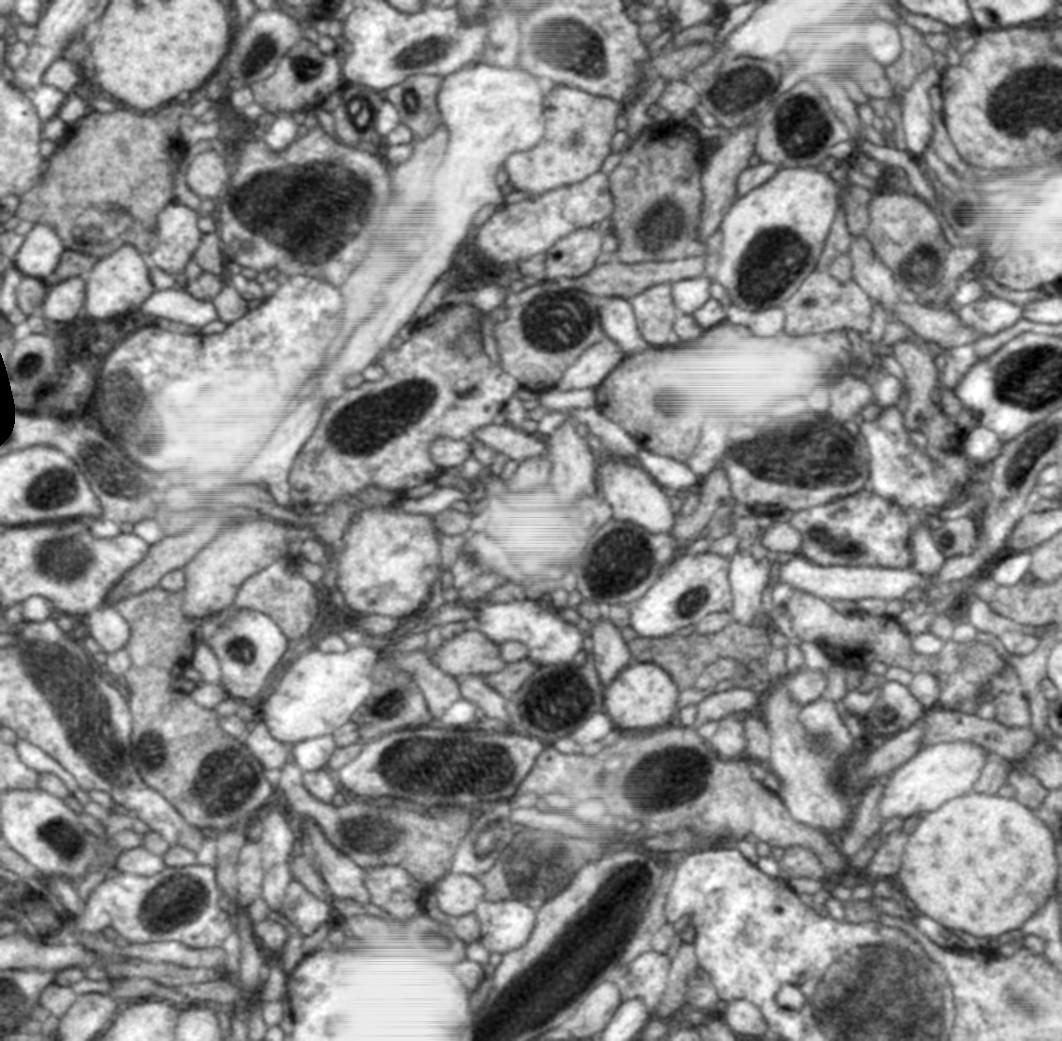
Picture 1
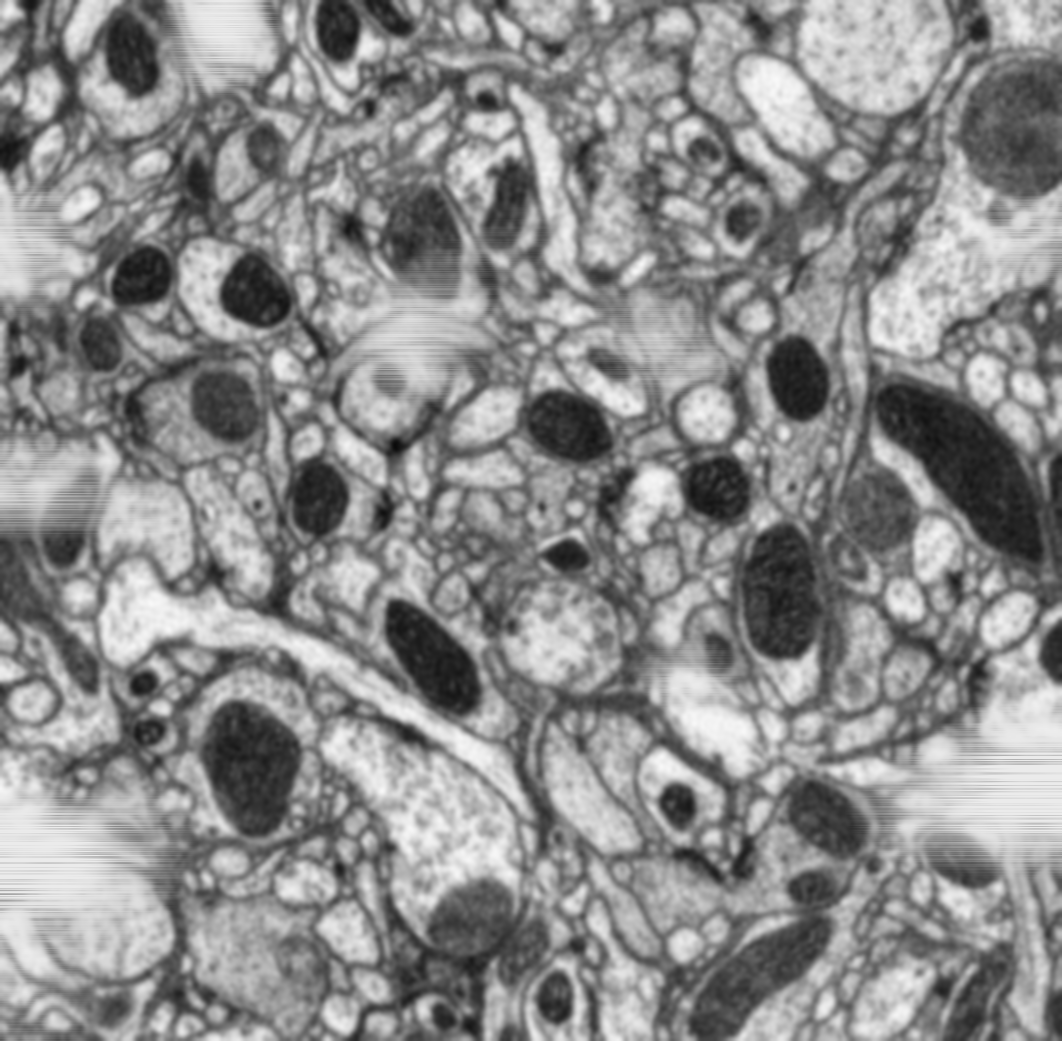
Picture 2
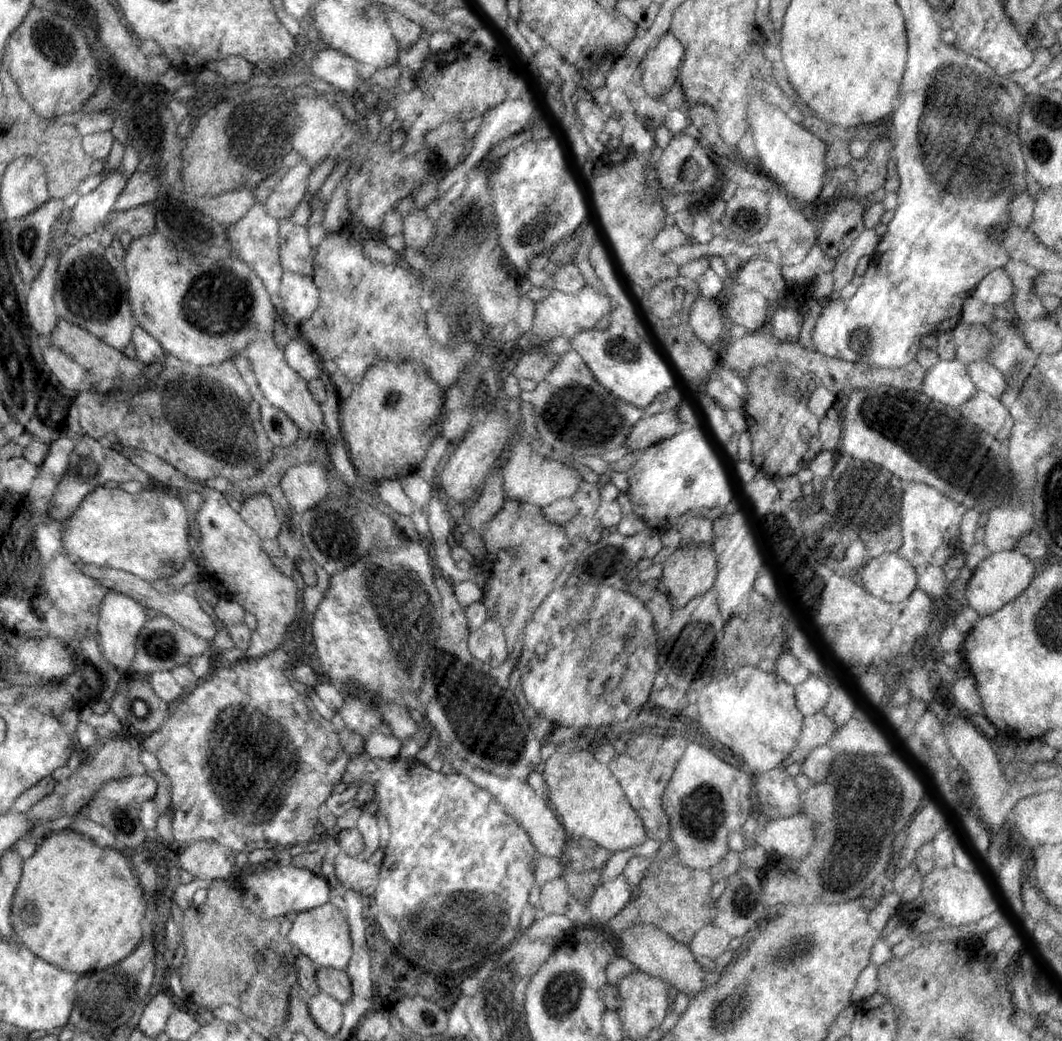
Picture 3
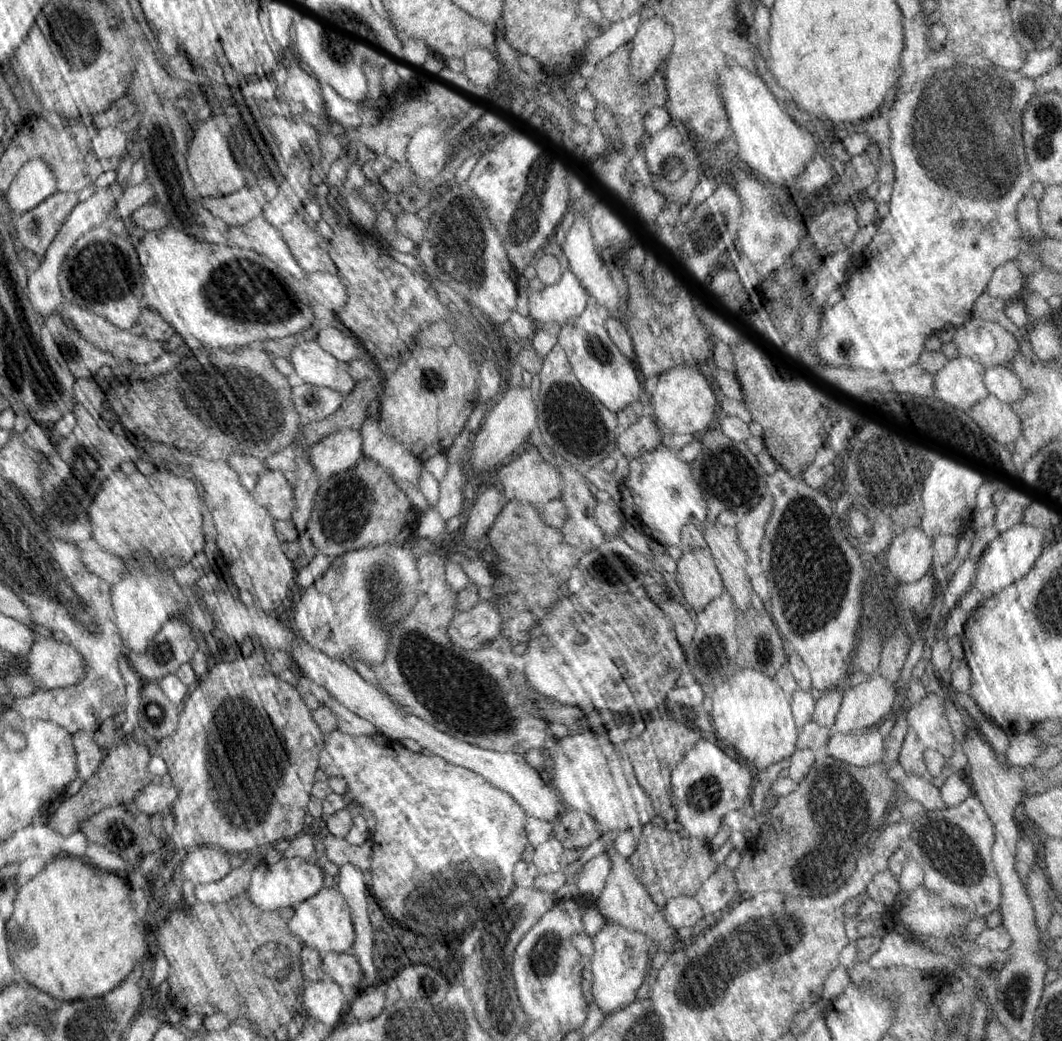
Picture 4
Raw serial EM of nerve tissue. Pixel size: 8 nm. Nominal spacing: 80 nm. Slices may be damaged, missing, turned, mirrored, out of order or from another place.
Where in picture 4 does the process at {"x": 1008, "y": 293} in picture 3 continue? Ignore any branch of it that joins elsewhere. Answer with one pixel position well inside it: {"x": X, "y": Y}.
{"x": 1006, "y": 282}

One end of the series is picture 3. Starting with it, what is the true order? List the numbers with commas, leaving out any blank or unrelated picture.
3, 4, 2, 1

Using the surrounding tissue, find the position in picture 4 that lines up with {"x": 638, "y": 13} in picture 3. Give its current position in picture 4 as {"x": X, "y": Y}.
{"x": 624, "y": 10}

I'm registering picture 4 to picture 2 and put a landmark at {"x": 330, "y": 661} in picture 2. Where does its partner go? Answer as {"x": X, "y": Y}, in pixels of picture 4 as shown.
{"x": 330, "y": 675}

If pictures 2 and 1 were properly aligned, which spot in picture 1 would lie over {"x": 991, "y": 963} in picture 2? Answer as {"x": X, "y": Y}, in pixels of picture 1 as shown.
{"x": 56, "y": 922}

